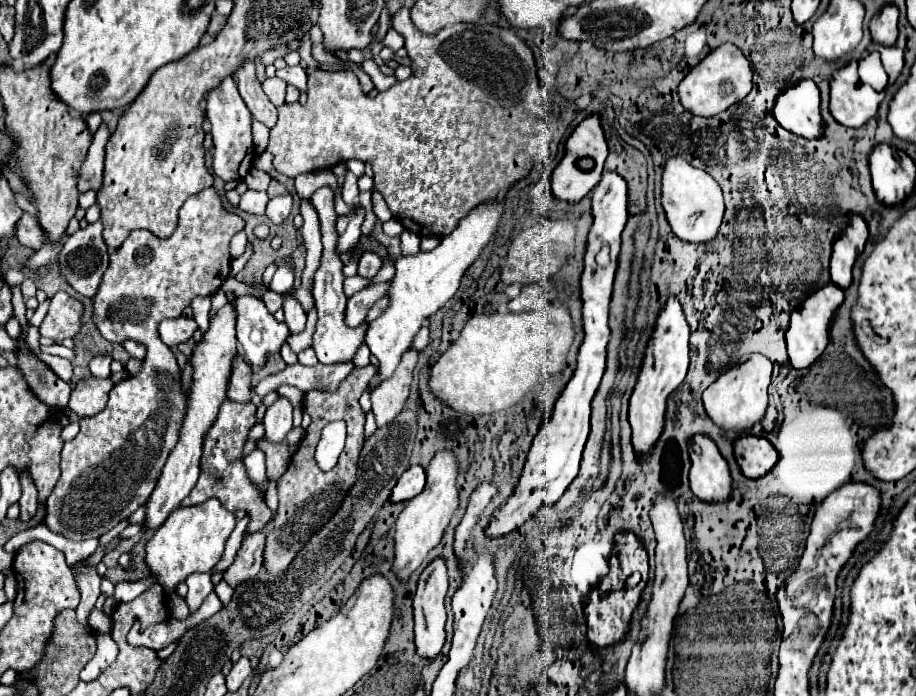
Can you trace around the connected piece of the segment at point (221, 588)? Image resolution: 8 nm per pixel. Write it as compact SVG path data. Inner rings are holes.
M224 580L214 588L214 592L218 594L218 598L220 598L222 606L228 606L228 604L230 604L230 600L232 600L232 594L234 594L234 590L232 590Z

